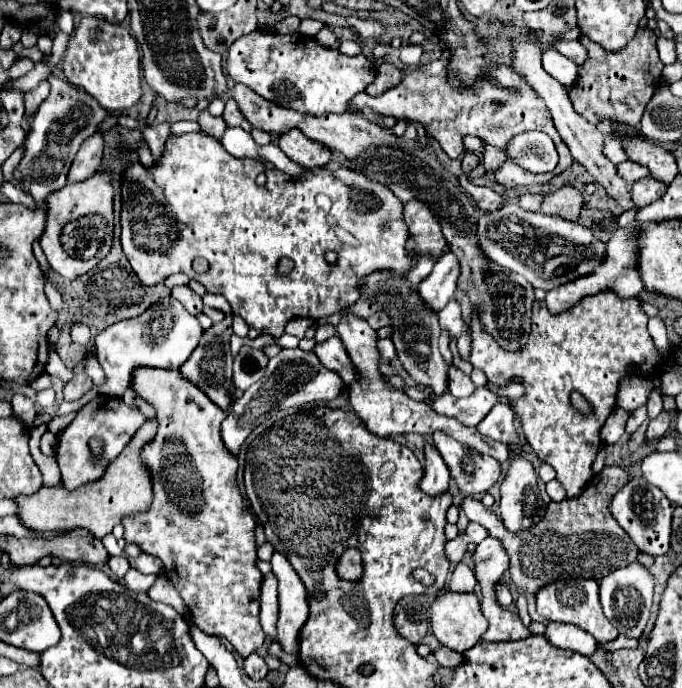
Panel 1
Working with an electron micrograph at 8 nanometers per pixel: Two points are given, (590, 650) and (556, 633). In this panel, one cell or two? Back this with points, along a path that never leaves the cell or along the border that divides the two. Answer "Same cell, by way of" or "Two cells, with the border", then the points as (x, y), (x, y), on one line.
Same cell, by way of (573, 635)

